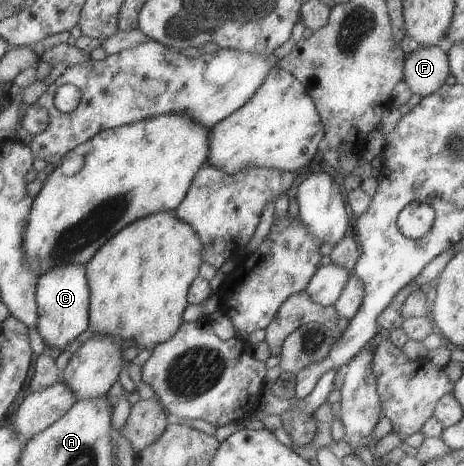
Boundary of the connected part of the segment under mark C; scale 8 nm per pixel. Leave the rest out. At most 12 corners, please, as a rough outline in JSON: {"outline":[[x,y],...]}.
{"outline":[[85,265],[36,278],[36,328],[63,350],[89,332]]}

